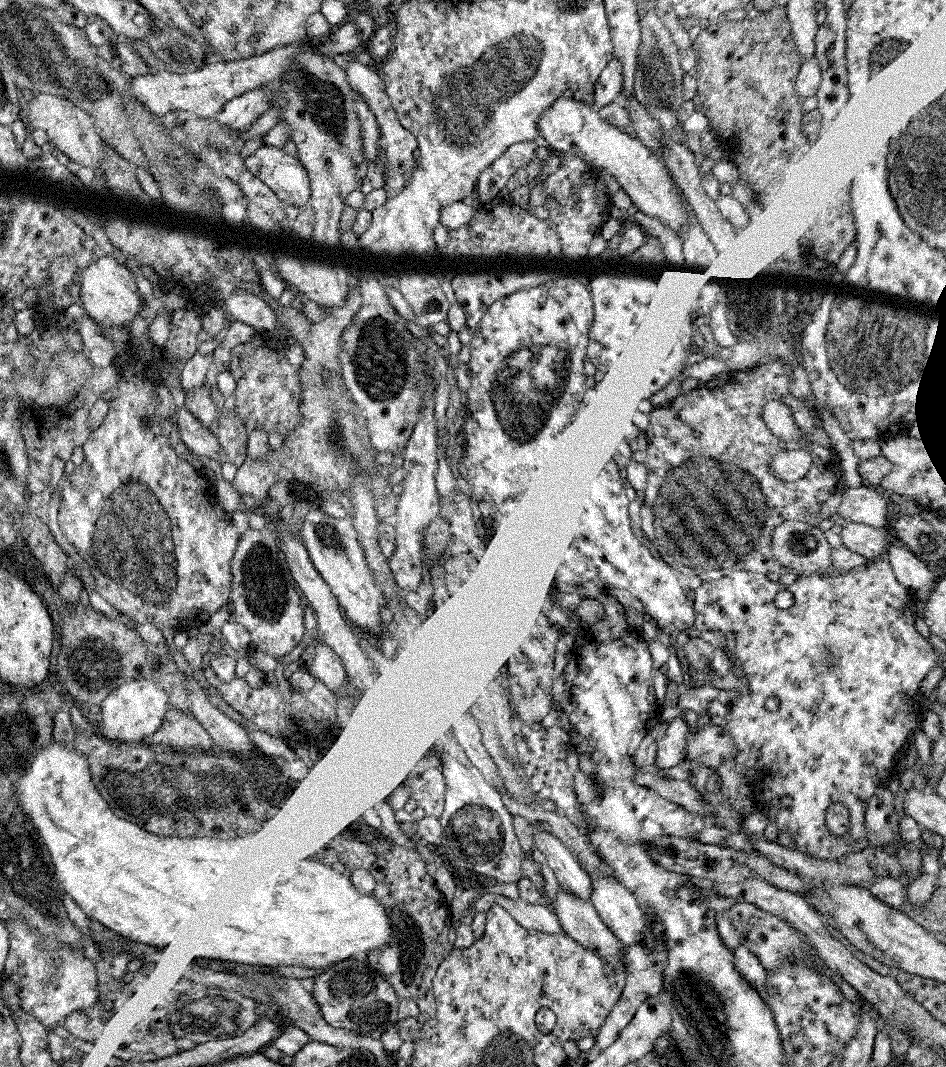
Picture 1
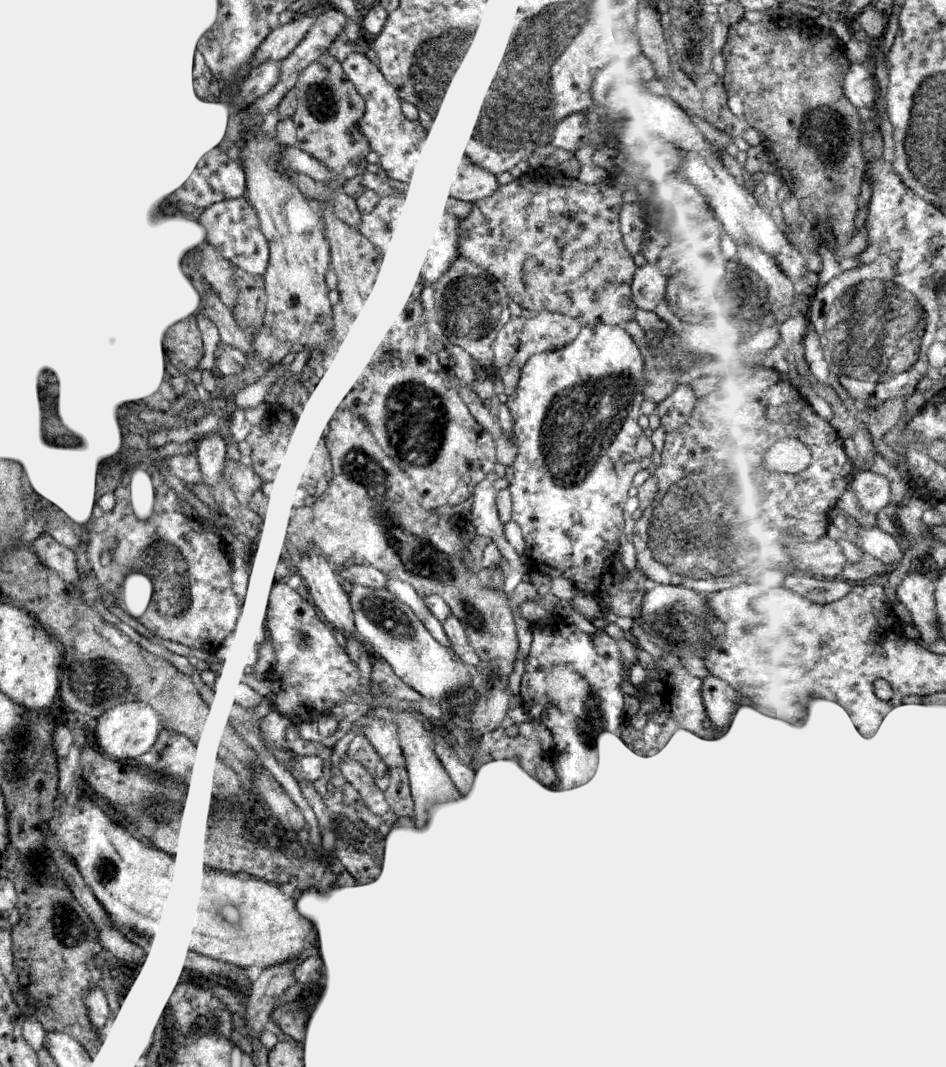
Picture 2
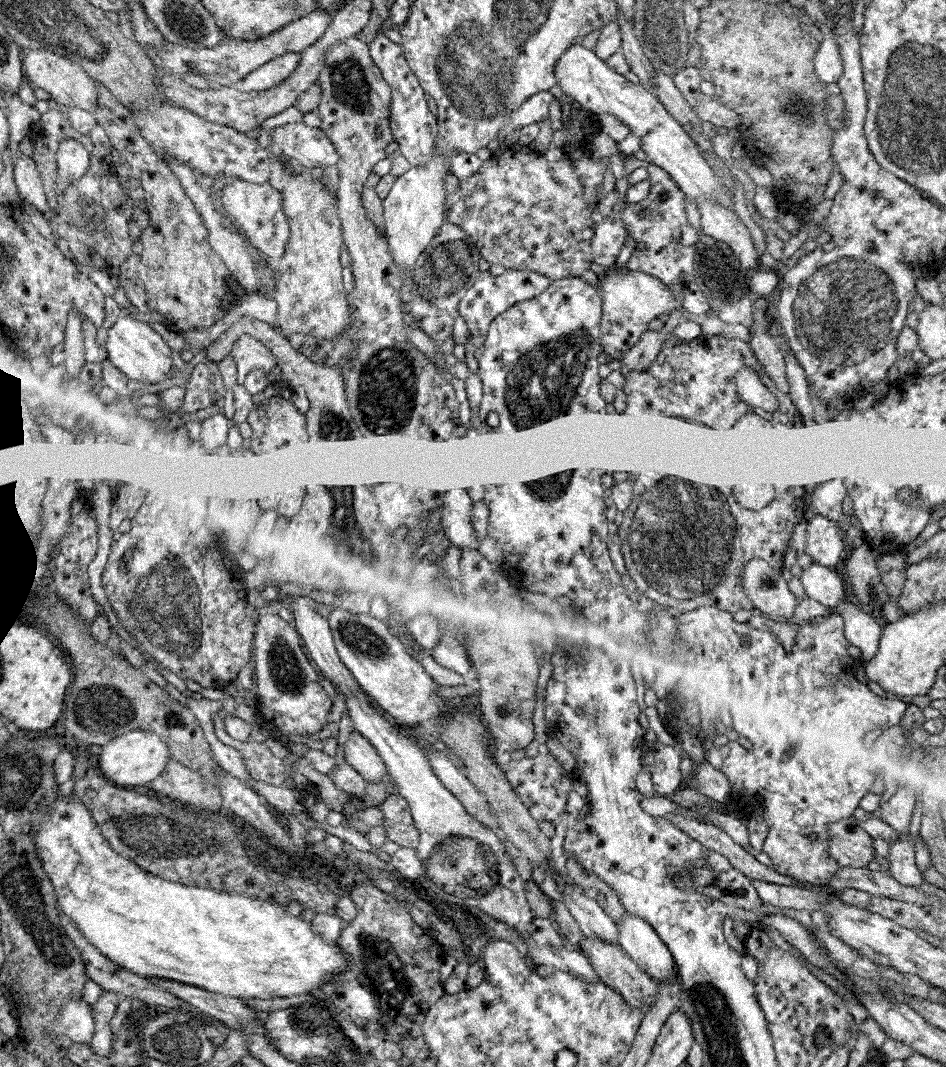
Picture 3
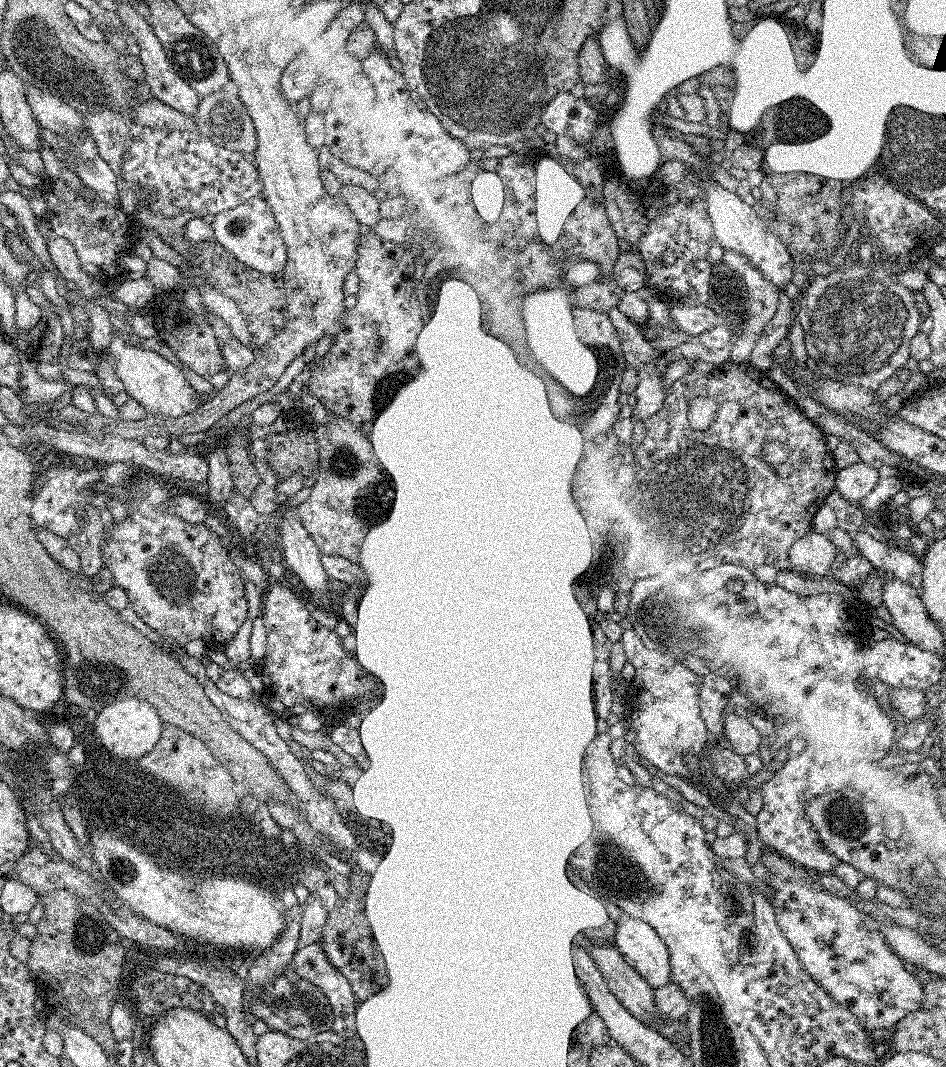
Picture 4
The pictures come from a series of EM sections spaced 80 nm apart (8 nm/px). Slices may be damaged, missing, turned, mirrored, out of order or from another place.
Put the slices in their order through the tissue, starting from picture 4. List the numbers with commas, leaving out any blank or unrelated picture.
4, 2, 3, 1

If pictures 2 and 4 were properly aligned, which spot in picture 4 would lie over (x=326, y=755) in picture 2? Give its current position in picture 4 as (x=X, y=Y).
(x=316, y=748)

